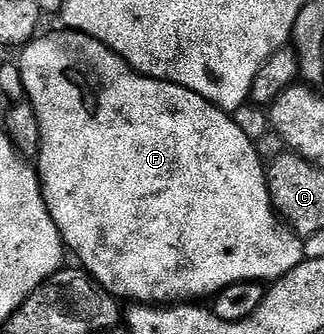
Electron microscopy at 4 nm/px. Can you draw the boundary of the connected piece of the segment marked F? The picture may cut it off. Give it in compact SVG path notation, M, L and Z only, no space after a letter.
M70 30L51 32L48 36L36 35L30 44L18 53L17 63L21 82L27 91L26 99L36 112L40 123L40 150L37 157L39 181L43 183L45 206L63 235L63 243L76 256L84 272L93 277L104 290L111 292L123 302L170 306L180 302L195 302L198 296L213 298L225 286L237 282L274 282L303 263L303 240L296 236L271 207L271 195L267 189L265 164L259 160L256 141L247 137L247 132L235 121L234 115L222 108L216 108L201 94L185 90L173 82L142 76L135 68L130 68L109 46Z

